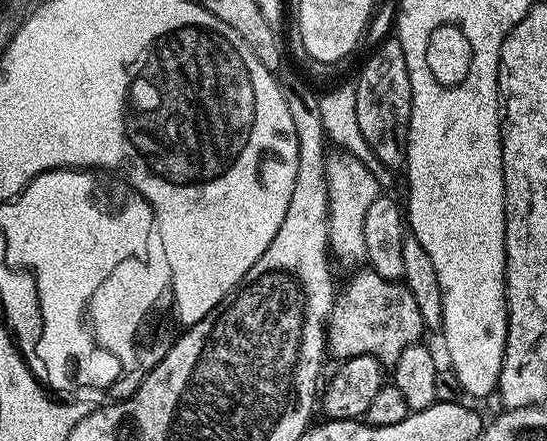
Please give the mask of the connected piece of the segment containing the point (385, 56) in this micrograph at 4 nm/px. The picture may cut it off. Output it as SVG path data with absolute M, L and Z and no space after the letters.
M397 39L383 41L371 53L371 58L363 65L359 73L359 81L354 82L356 91L357 124L364 136L365 143L375 154L376 162L387 169L402 170L405 165L405 142L407 140L407 124L411 114L411 84L409 83L409 67L405 63L405 51Z

